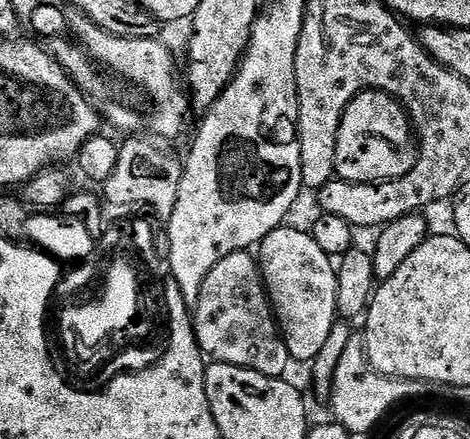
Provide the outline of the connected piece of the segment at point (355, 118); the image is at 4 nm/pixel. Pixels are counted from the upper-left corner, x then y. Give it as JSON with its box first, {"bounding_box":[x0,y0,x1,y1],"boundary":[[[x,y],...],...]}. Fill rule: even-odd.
{"bounding_box":[335,89,417,185],"boundary":[[[366,89],[351,102],[341,119],[335,148],[335,177],[353,185],[373,185],[404,177],[415,166],[417,138],[406,109],[388,93]]]}

